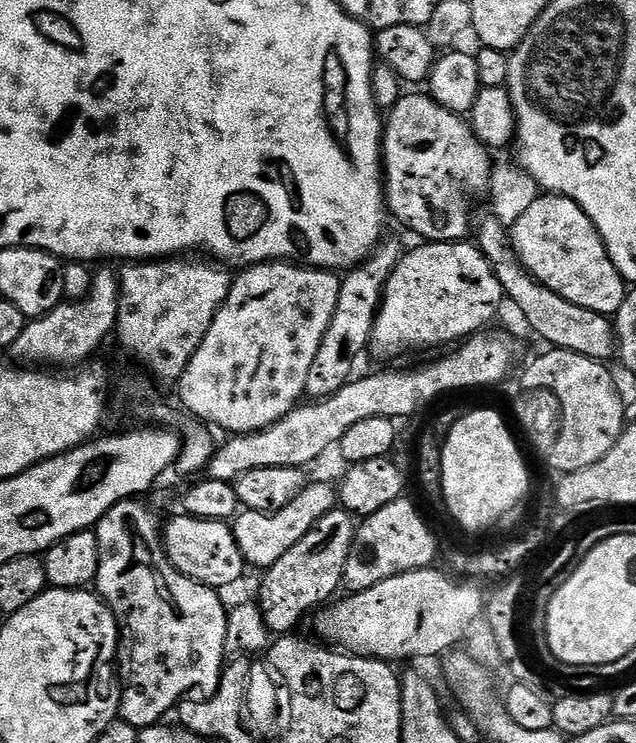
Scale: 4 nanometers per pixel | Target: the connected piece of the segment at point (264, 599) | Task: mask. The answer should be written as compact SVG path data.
M337 506L331 512L327 512L312 527L310 534L306 534L306 538L302 538L302 542L294 542L294 546L290 546L290 550L286 550L286 554L282 554L282 558L278 558L278 562L274 562L274 566L266 569L263 573L264 581L260 584L260 608L258 608L258 612L264 617L266 625L273 635L281 636L293 633L296 630L295 627L302 623L308 615L311 617L317 610L323 609L337 595L335 592L341 591L346 562L350 558L350 552L356 541L357 527L357 521L352 513Z

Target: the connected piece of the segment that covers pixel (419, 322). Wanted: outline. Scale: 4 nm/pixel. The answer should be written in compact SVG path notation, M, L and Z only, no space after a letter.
M424 242L419 246L421 248L416 248L413 252L405 251L401 255L400 262L384 291L384 300L380 303L380 312L376 315L372 331L370 352L373 357L381 356L384 360L392 360L395 356L404 356L407 352L418 351L419 348L440 348L443 344L455 345L457 342L463 342L483 333L489 327L487 324L495 318L500 303L505 303L502 282L498 282L490 262L475 243Z

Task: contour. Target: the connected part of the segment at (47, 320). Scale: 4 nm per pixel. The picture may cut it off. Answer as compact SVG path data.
M104 266L101 272L97 271L95 275L92 277L92 288L88 292L88 297L84 300L73 300L71 302L61 302L58 307L56 307L53 312L50 314L46 314L45 316L40 317L39 320L29 320L28 325L26 326L26 330L22 330L22 338L18 338L18 342L10 349L11 355L16 355L18 359L17 361L23 362L28 366L52 366L48 364L80 364L83 360L88 360L92 355L95 354L96 351L100 348L100 343L103 342L107 336L111 337L113 333L116 331L116 319L118 318L118 310L120 309L120 277L114 271L111 272L111 267Z

